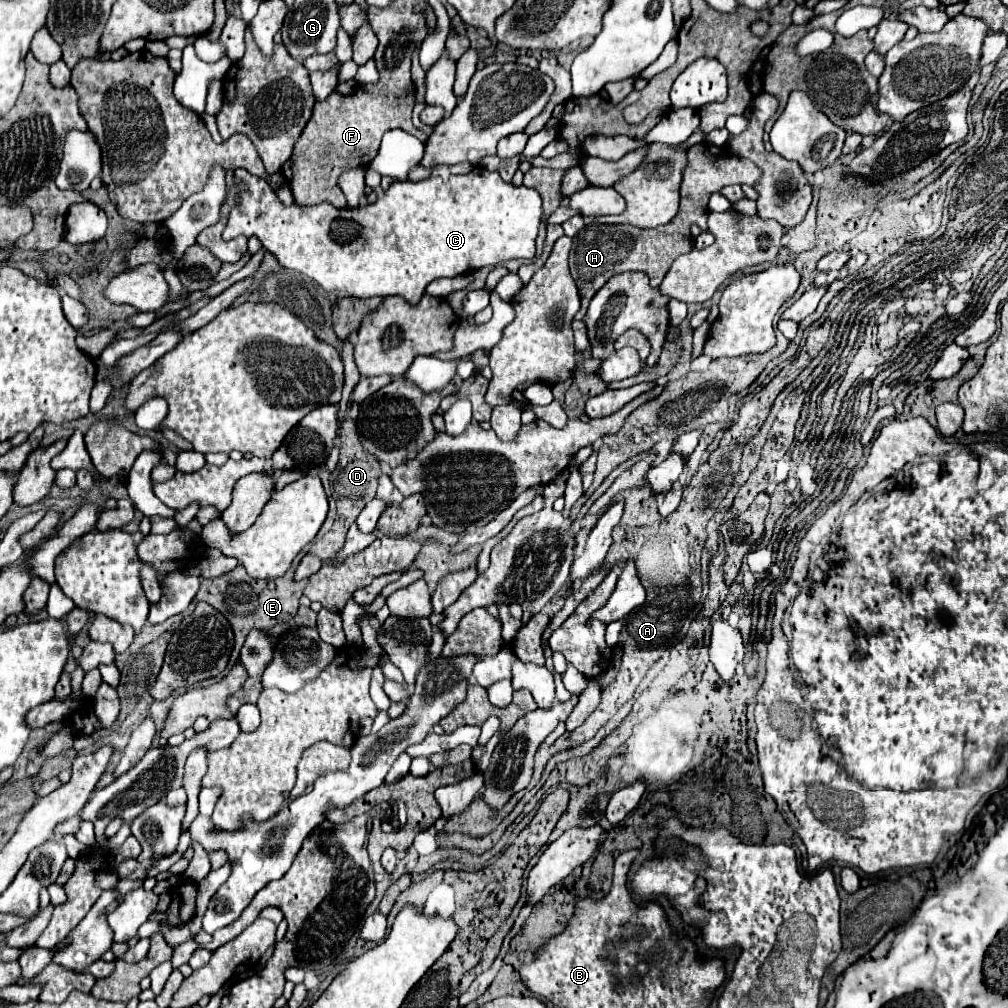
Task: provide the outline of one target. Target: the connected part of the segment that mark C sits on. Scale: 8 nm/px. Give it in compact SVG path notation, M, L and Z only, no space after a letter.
M476 166L464 176L450 176L442 180L432 176L420 182L394 182L382 198L372 204L358 206L354 210L338 210L330 202L316 206L282 206L274 190L264 178L252 176L250 172L238 168L234 174L246 186L242 202L228 216L222 238L230 240L236 236L256 236L268 252L272 252L280 266L294 270L314 280L324 288L324 292L348 298L386 298L402 296L410 304L418 304L426 286L438 278L454 278L460 274L470 274L482 266L494 266L512 258L532 260L536 254L536 236L542 224L542 198L534 188L512 186L504 182L498 172L486 172L484 166Z

